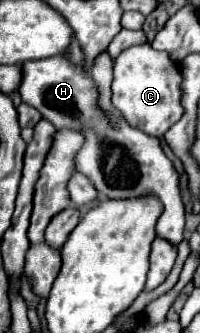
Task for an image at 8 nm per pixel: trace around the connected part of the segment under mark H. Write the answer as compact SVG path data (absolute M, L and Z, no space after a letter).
M64 54L50 60L30 60L22 64L22 72L24 80L20 94L26 104L40 110L56 130L84 130L82 150L78 150L78 156L74 156L76 170L90 178L98 194L108 198L130 198L148 192L156 194L164 204L164 212L156 224L156 234L168 240L172 246L178 246L184 232L184 204L178 190L178 174L162 152L160 140L144 134L138 128L130 128L124 118L110 120L98 104L100 94L92 76L78 64L70 62L70 58Z

